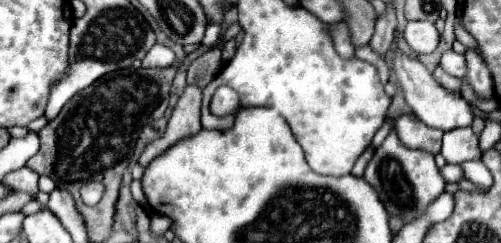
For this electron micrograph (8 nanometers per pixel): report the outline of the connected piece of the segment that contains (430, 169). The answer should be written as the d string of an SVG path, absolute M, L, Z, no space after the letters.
M389 115L386 118L392 124L392 130L386 136L384 144L370 158L370 162L364 170L364 180L378 192L388 214L402 216L404 222L412 222L414 218L418 218L424 212L424 208L432 200L436 200L444 192L446 182L440 176L440 170L434 162L434 156L428 152L422 152L422 150L404 148L396 136L396 130L394 130L395 120Z

